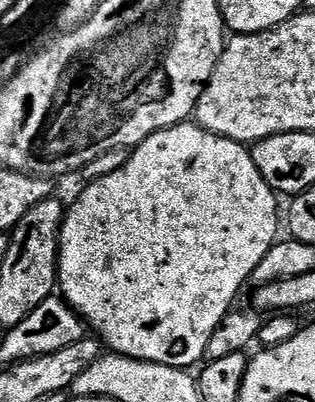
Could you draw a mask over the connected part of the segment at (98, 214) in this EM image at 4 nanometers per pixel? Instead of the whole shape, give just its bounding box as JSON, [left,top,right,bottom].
[57,122,279,369]

